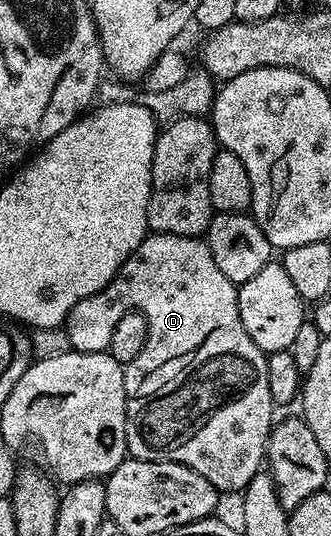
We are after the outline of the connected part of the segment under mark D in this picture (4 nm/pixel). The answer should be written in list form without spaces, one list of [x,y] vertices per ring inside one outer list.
[[[149,234],[140,243],[135,255],[132,255],[120,266],[119,271],[103,289],[78,301],[74,309],[70,309],[68,318],[63,324],[62,330],[70,337],[70,345],[73,351],[107,351],[110,345],[110,333],[114,333],[114,325],[118,325],[119,319],[127,311],[140,311],[148,322],[148,336],[146,345],[142,345],[142,353],[134,357],[124,368],[124,380],[126,381],[126,397],[128,398],[128,408],[126,409],[126,441],[128,442],[128,455],[134,459],[142,461],[154,461],[155,463],[181,463],[183,467],[194,469],[210,485],[214,485],[217,492],[236,491],[243,492],[244,486],[257,473],[262,470],[262,464],[266,459],[268,450],[268,434],[274,426],[272,411],[274,404],[270,397],[270,385],[266,381],[266,352],[258,349],[254,341],[250,341],[250,333],[246,333],[246,325],[242,325],[242,317],[238,313],[238,297],[236,292],[237,284],[231,283],[214,265],[214,257],[210,257],[210,249],[203,238],[191,235],[158,235]]]

